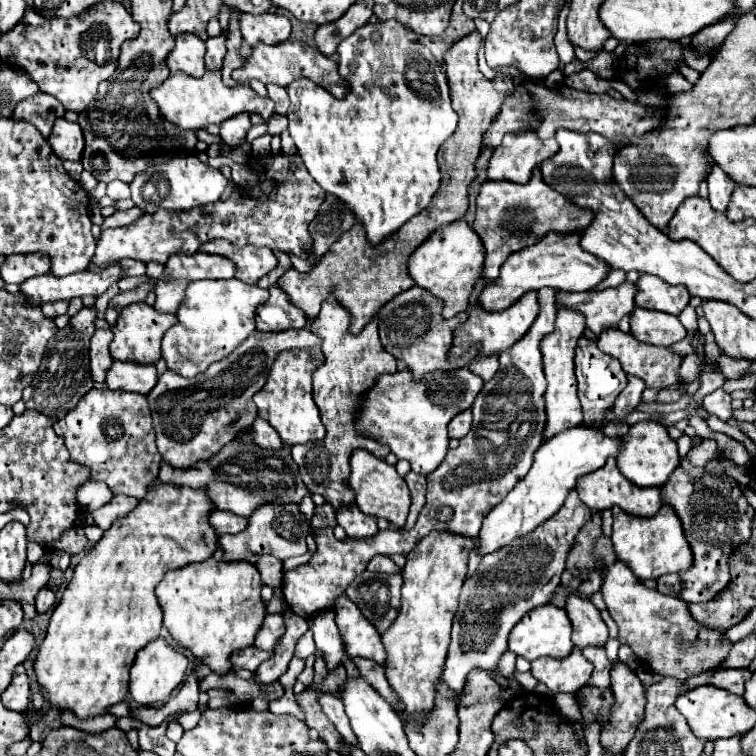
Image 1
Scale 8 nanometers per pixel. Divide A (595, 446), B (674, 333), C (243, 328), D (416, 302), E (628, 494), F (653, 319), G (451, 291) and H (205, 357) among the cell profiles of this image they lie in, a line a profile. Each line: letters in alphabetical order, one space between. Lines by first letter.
A
B F
C H
D
E
G

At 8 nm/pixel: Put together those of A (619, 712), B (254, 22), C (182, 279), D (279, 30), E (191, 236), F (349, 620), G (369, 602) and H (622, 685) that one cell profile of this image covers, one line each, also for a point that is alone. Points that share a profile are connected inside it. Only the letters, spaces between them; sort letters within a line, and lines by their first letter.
A H
B D
C
E
F
G

